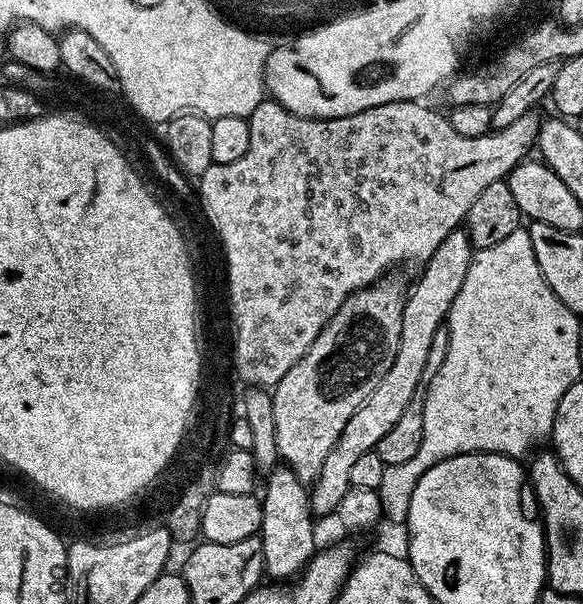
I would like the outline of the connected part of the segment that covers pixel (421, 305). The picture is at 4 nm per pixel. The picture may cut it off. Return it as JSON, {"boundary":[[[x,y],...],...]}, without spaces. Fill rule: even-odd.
{"boundary":[[[460,226],[445,234],[441,246],[437,246],[437,250],[433,250],[433,254],[429,254],[427,261],[421,265],[420,272],[423,273],[416,278],[415,285],[410,285],[407,293],[401,320],[401,342],[397,342],[393,366],[385,370],[385,378],[377,382],[373,394],[369,394],[369,398],[357,406],[353,418],[345,422],[345,430],[341,438],[337,438],[337,446],[329,450],[317,478],[310,485],[311,511],[316,517],[330,517],[336,511],[351,488],[349,474],[353,465],[360,460],[361,454],[375,451],[377,442],[381,442],[381,438],[389,434],[401,414],[405,414],[405,406],[413,402],[413,394],[421,391],[429,362],[429,349],[433,347],[433,334],[437,334],[437,330],[446,325],[453,298],[457,298],[461,285],[465,283],[465,274],[469,274],[469,266],[475,254],[476,249],[471,246],[471,235],[467,233],[466,227]]]}

